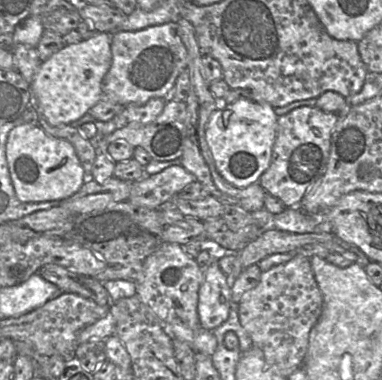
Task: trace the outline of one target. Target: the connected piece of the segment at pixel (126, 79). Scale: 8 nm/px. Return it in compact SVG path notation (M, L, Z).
M177 22L149 26L138 31L113 33L111 54L111 67L102 80L102 91L123 107L129 104L142 106L151 98L169 99L178 75L187 70L187 49L178 34Z

